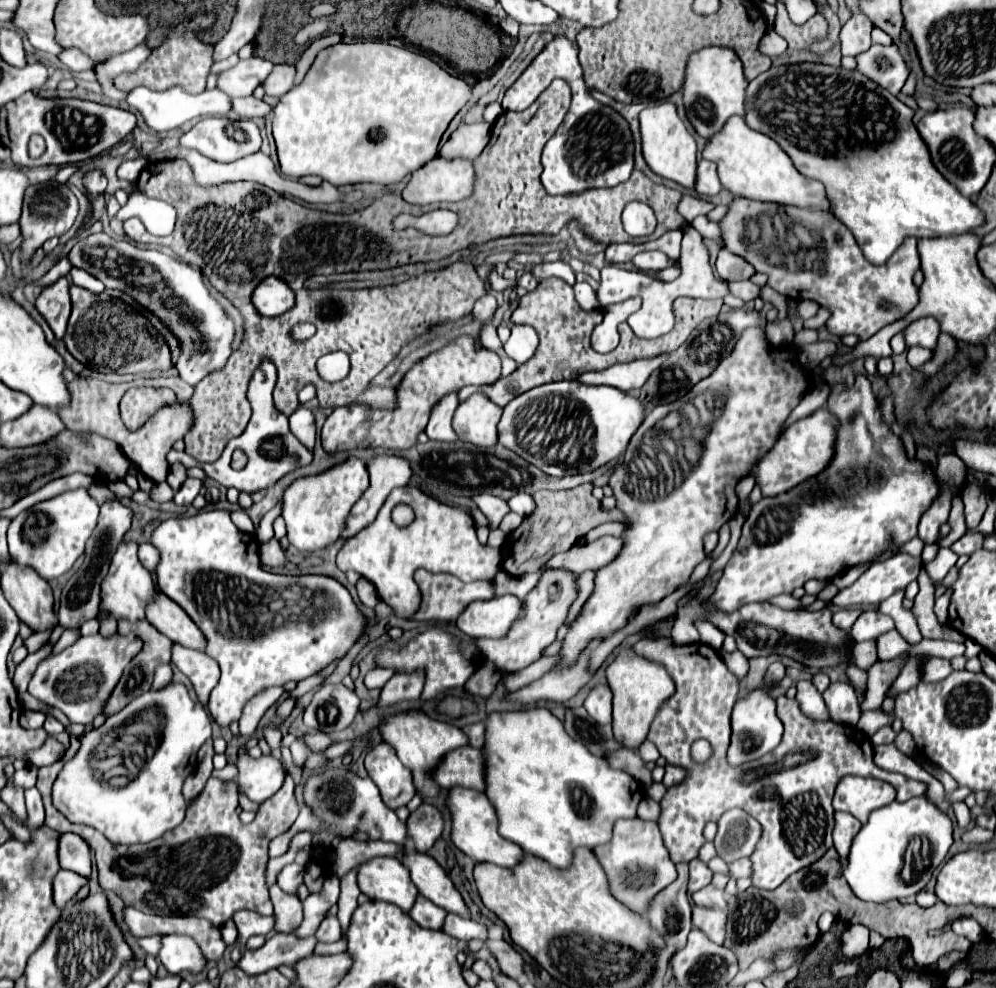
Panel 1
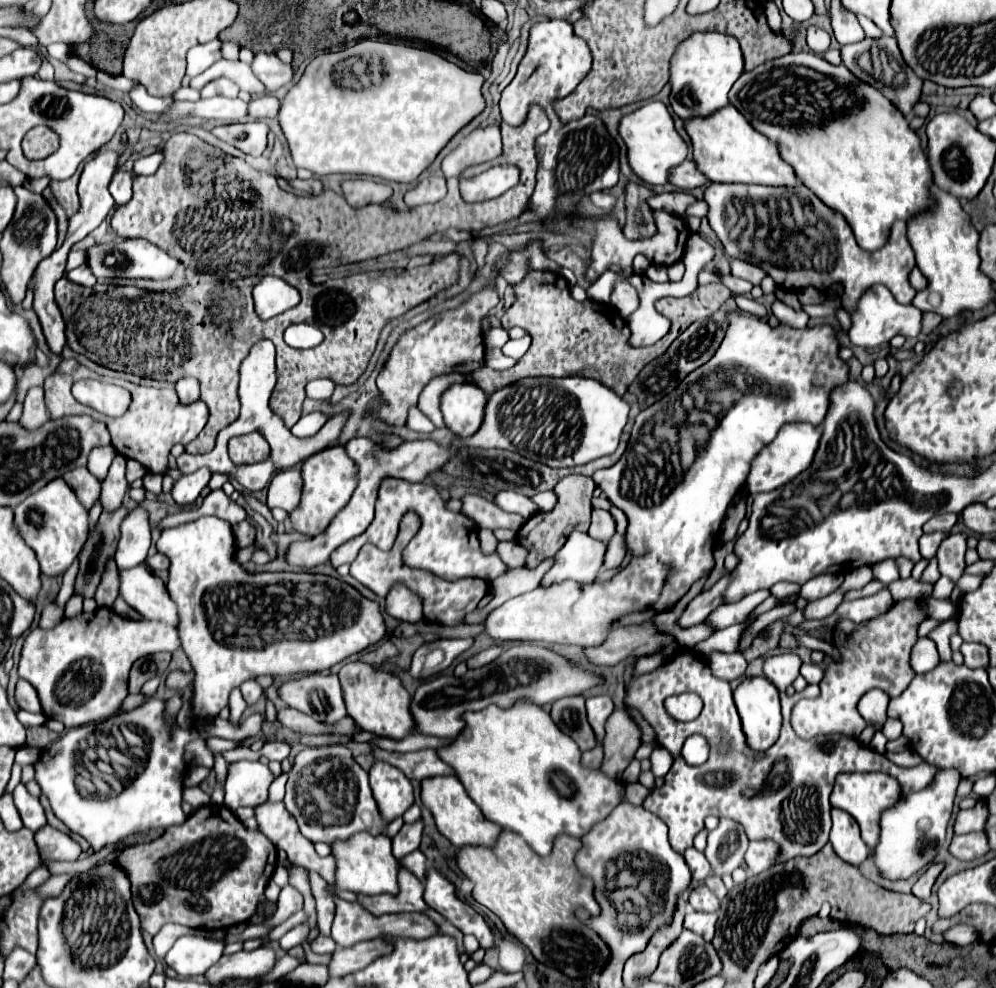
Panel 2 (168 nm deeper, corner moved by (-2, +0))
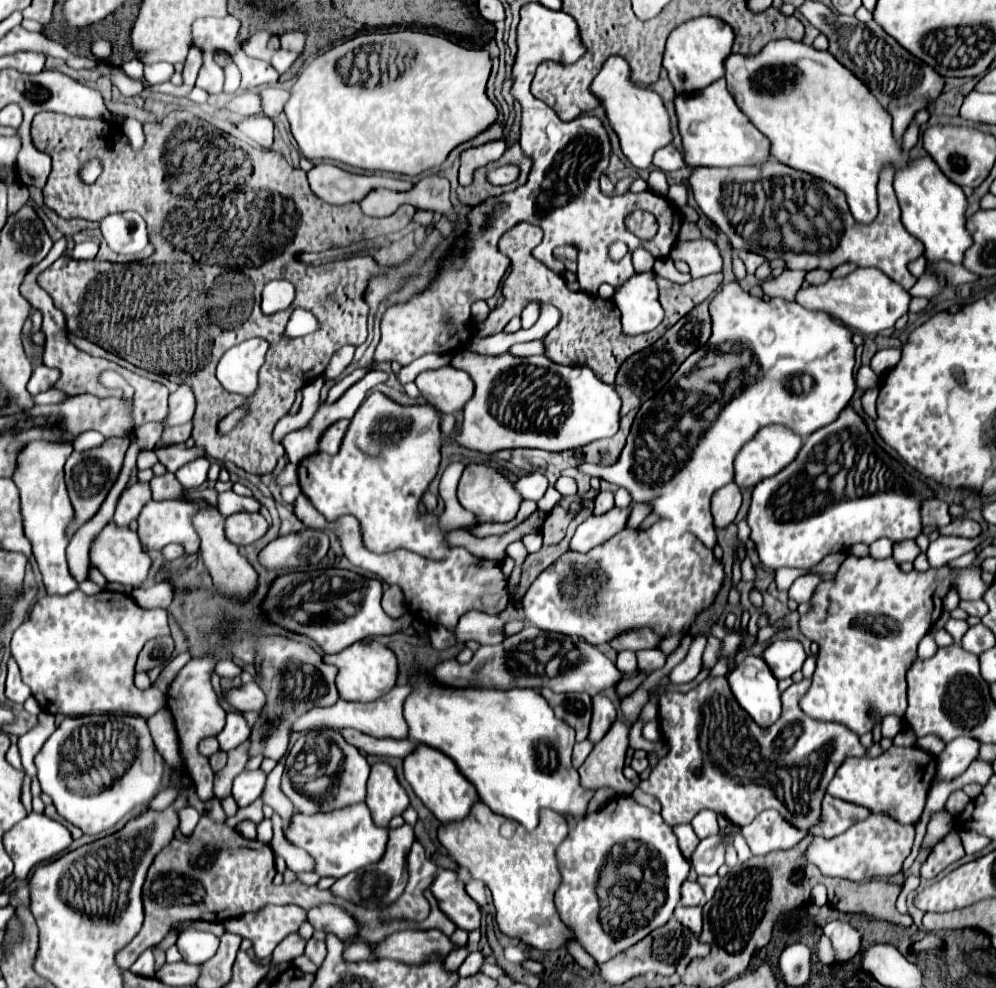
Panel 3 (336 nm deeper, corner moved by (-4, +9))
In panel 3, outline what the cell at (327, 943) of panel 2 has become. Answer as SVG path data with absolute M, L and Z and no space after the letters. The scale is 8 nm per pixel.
M309 939L307 941L307 947L305 947L305 955L319 967L327 955L327 949L325 949L325 943L323 941L317 941L317 939Z

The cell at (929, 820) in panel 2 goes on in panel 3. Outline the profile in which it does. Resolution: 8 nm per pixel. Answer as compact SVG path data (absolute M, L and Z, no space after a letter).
M957 737L949 741L949 745L943 749L943 753L937 757L937 775L935 779L955 779L961 775L971 761L979 755L979 741L973 741L971 737Z

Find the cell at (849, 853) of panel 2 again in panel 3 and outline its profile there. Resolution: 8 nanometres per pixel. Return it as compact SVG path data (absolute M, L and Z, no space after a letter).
M825 795L821 801L821 821L817 825L813 825L813 829L809 829L809 833L831 839L831 837L845 833L851 825L867 819L869 815L871 815L869 809L865 809L861 805L853 805L849 801Z

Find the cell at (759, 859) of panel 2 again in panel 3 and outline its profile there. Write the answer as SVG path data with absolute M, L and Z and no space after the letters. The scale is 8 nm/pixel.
M767 809L765 813L759 813L749 825L741 827L741 835L745 837L753 855L767 855L771 851L797 845L807 833L789 825L775 809Z

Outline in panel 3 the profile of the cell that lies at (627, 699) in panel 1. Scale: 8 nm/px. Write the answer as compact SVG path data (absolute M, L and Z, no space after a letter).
M615 721L607 735L593 747L585 763L579 767L581 785L585 789L597 791L601 787L609 787L617 795L631 795L635 791L637 785L623 777L625 753L629 747L627 733L629 727L623 721Z

